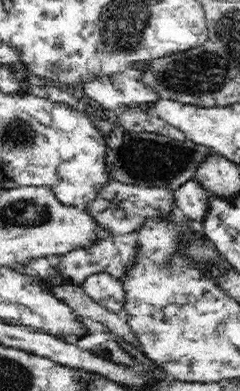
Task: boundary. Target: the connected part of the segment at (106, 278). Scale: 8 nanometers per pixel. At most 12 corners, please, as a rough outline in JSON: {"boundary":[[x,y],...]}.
{"boundary":[[94,274],[81,286],[114,314],[126,311],[125,286],[111,275]]}

